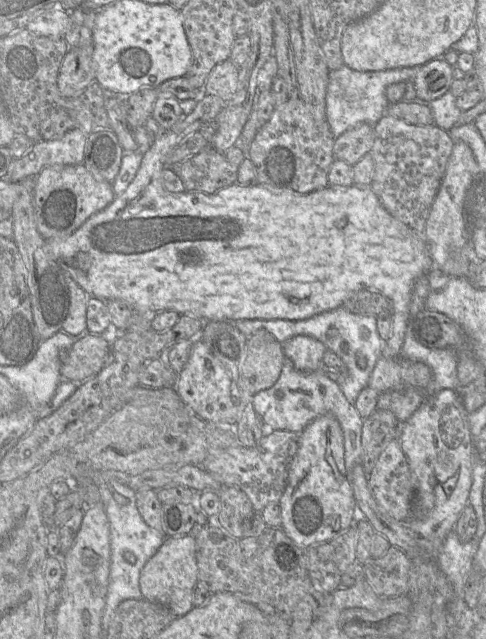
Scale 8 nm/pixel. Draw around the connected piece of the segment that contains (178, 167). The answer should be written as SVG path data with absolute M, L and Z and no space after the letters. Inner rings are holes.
M208 145L199 153L170 167L180 177L186 191L198 191L211 194L237 182L237 172L243 159L244 153L235 145L226 151L218 151Z

